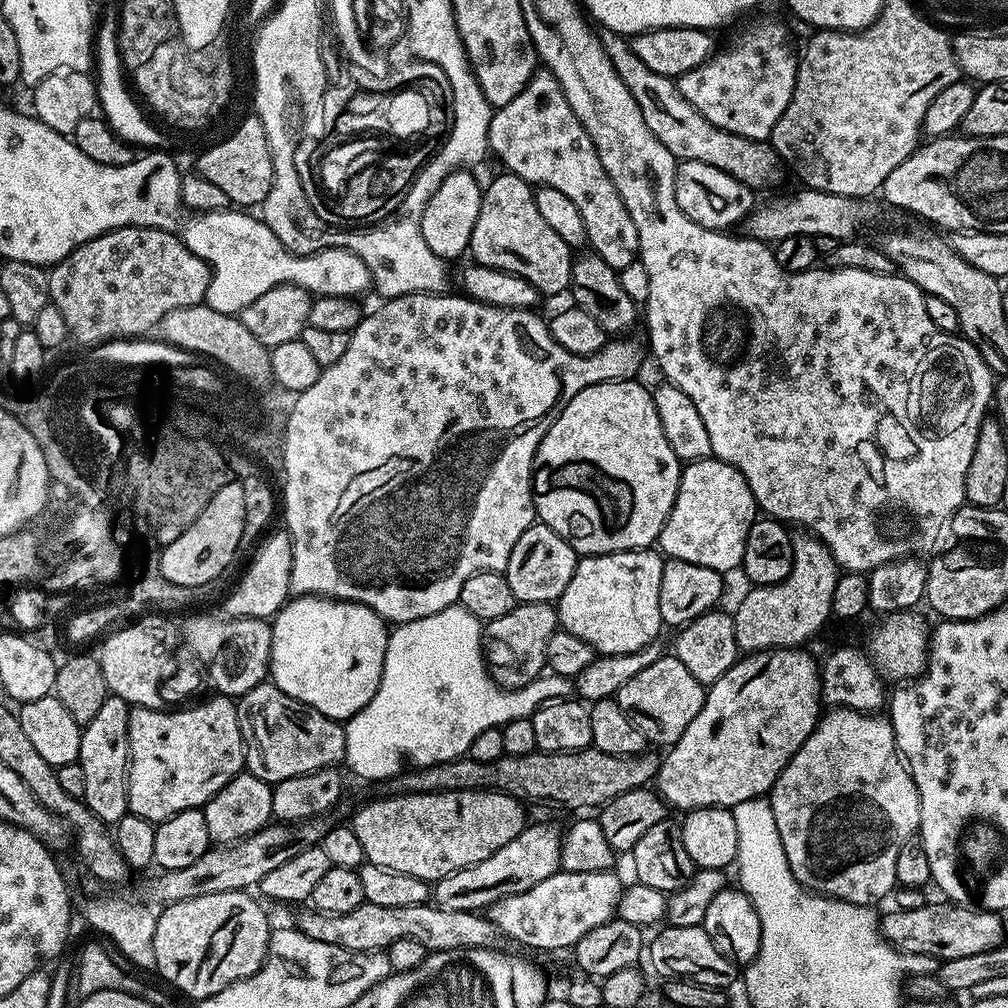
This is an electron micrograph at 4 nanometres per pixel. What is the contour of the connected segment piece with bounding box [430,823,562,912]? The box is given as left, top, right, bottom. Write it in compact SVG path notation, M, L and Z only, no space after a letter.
M529 823L518 838L514 838L514 842L506 842L506 846L502 846L502 850L494 850L490 858L435 881L430 892L431 899L437 908L480 912L502 898L522 894L561 871L561 839L561 829L556 829L554 825Z

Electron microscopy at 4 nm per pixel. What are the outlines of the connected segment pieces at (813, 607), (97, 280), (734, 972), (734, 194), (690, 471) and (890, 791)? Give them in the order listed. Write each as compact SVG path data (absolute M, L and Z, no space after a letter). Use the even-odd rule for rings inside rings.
M811 534L793 535L794 562L790 574L777 584L753 587L740 600L732 616L736 646L741 653L766 652L774 648L798 648L832 616L834 586L842 575L835 558L821 540Z
M115 228L51 265L48 277L50 302L62 310L69 337L85 346L95 346L121 338L143 337L170 310L205 303L212 269L175 232Z
M664 926L656 937L651 937L646 948L646 960L663 978L692 980L707 988L731 989L731 984L738 980L738 968L733 964L731 955L725 954L713 941L702 926L682 926L674 928Z
M681 160L676 165L676 201L691 220L704 228L732 230L736 223L747 221L754 207L753 189L747 188L738 178L730 178L718 166L706 166L706 162Z
M709 458L685 463L680 469L678 494L674 498L674 506L666 518L660 531L658 548L669 560L694 562L694 566L710 566L710 570L718 570L729 574L741 567L746 550L746 534L750 534L750 526L758 519L756 499L752 497L746 478L734 466L726 462Z
M832 706L816 721L816 728L802 742L802 746L790 758L790 762L782 770L782 774L772 783L770 793L774 822L778 822L778 834L782 838L782 846L786 850L786 858L790 862L790 870L794 878L805 888L821 895L833 896L836 900L845 900L855 904L879 905L884 895L891 893L897 887L896 867L898 866L898 850L906 846L920 830L920 799L918 786L914 786L914 778L908 772L908 765L904 763L900 749L896 747L896 735L892 729L891 719L880 714L859 712L854 708Z

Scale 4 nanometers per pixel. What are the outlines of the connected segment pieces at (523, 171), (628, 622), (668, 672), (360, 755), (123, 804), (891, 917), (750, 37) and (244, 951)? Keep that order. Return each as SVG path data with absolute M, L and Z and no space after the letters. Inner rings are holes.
M537 70L522 90L522 94L514 98L514 102L506 102L506 106L493 111L488 131L488 147L494 156L496 152L497 158L504 163L503 167L507 171L513 172L527 184L554 187L555 190L566 194L567 198L578 206L591 251L601 256L609 266L619 270L630 266L630 262L638 259L640 247L638 246L638 230L634 230L634 218L630 218L614 182L608 177L598 158L590 134L586 134L582 122L578 122L574 110L570 110L570 102L566 102L566 94L562 94L558 86L558 78L554 78L552 72Z
M652 548L580 556L570 583L555 605L559 627L582 638L601 656L642 650L642 646L661 635L658 586L662 586L664 562L665 557Z
M665 654L624 683L616 699L630 722L642 730L645 741L671 746L686 734L686 726L698 718L698 710L702 710L704 705L705 691L705 685L700 684L674 654Z
M457 602L446 610L438 610L438 614L398 624L391 629L378 690L368 705L344 724L344 760L352 767L354 775L377 782L398 776L405 769L458 760L467 753L470 742L474 742L482 730L501 729L515 719L529 718L541 704L571 697L573 692L573 681L555 674L541 675L539 680L511 690L493 682L484 659L482 621Z
M108 695L106 702L90 718L90 722L83 725L80 734L80 759L84 777L86 777L86 794L82 797L89 810L94 813L100 823L114 826L123 816L129 815L128 810L128 723L130 722L130 706L122 698Z
M927 902L921 909L896 908L880 916L880 932L892 948L906 954L926 954L936 961L967 958L984 951L992 951L1005 943L1005 917L998 912L982 912L963 908L951 902Z
M764 16L761 20L750 21L725 52L717 51L702 66L682 74L678 78L678 87L686 102L690 102L690 106L694 106L694 110L701 112L714 126L751 140L767 141L794 94L797 67L798 56L792 53L792 36L787 26L780 20Z
M247 891L223 892L167 905L156 918L155 971L193 1002L210 998L226 986L254 975L268 953L270 927L261 901L253 896Z

